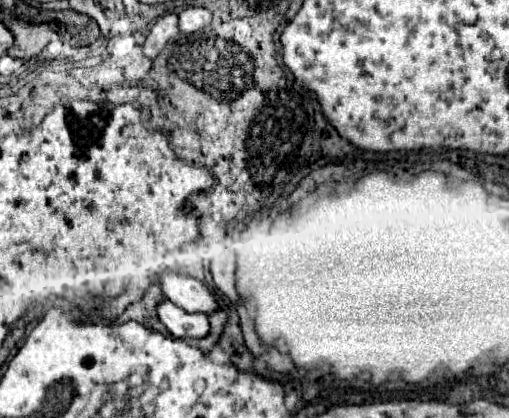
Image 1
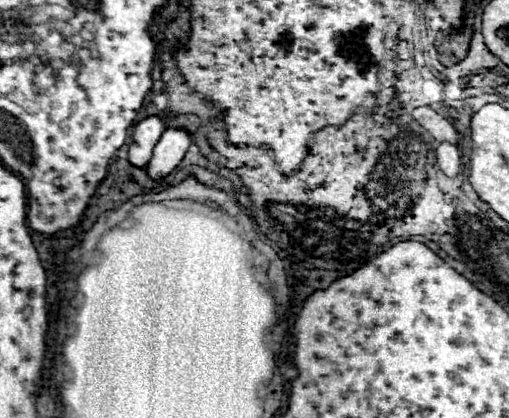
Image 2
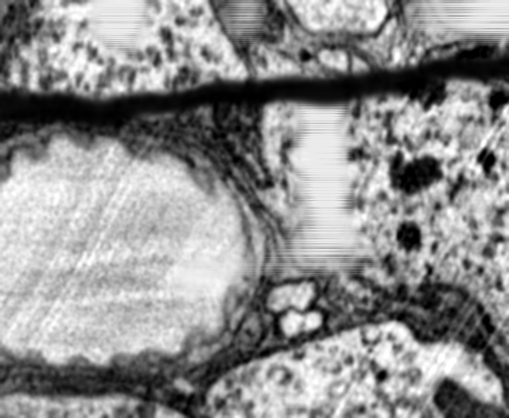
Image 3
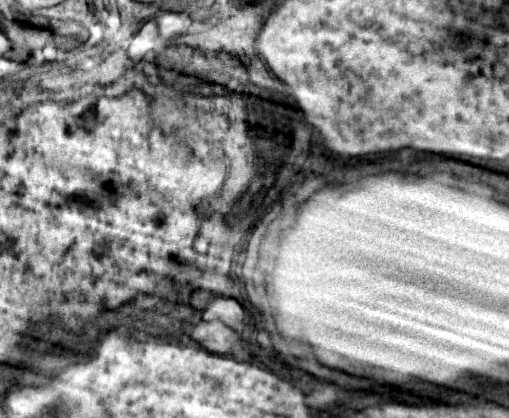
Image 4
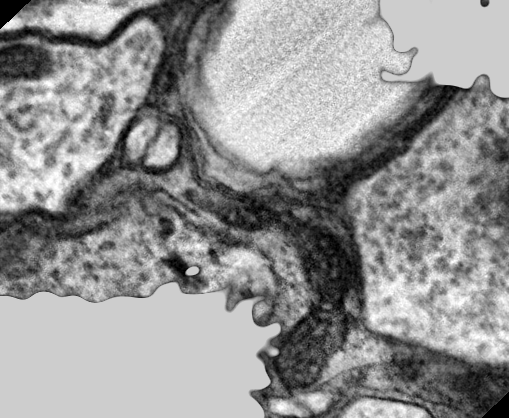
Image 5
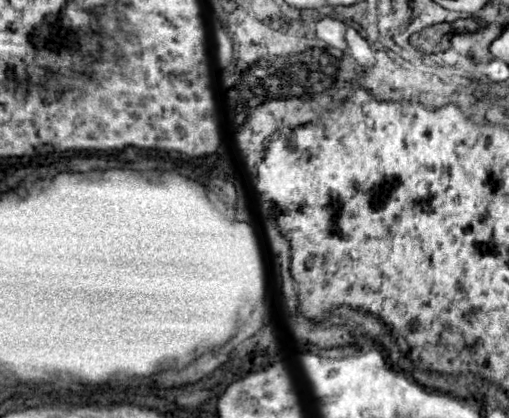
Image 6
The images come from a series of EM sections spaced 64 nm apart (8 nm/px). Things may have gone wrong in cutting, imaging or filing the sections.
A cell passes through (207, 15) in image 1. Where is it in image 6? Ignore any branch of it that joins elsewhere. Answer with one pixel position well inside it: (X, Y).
(334, 31)

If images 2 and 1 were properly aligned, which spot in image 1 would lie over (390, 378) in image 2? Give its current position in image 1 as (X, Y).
(414, 52)

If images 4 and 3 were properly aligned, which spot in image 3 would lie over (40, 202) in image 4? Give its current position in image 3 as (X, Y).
(467, 174)

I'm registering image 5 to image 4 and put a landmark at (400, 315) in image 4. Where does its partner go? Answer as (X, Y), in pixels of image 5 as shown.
(288, 31)

